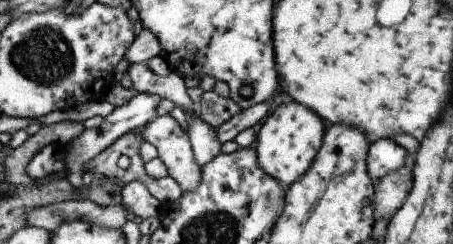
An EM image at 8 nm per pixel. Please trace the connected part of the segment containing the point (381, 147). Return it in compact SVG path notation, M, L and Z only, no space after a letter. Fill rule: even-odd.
M380 139L368 146L366 172L372 179L381 179L406 164L406 151L392 139Z

